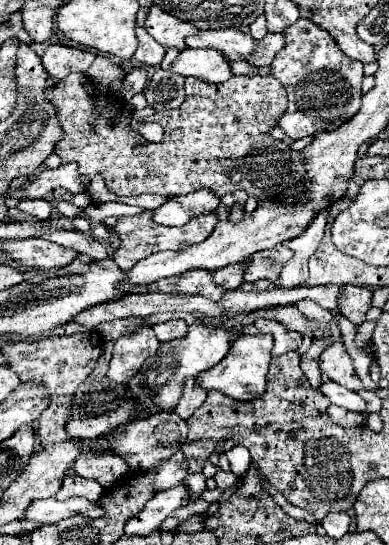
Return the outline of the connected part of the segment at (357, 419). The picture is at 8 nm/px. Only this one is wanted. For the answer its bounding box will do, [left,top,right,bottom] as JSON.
[328,405,368,427]

